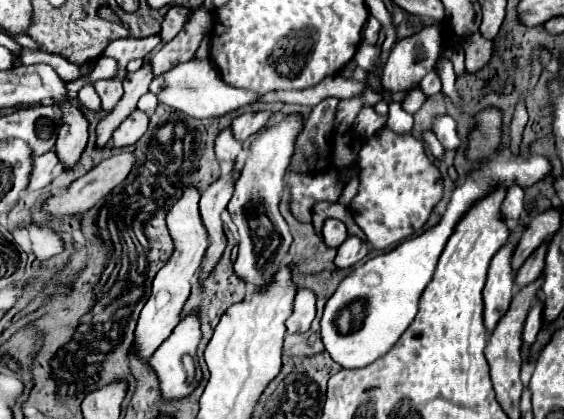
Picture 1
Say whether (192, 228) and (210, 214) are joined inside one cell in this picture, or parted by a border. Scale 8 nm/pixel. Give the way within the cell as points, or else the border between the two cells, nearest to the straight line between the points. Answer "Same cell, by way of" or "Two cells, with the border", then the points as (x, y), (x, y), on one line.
Two cells, with the border (196, 280), (198, 270), (209, 244), (207, 230), (204, 228), (199, 213), (201, 193)

